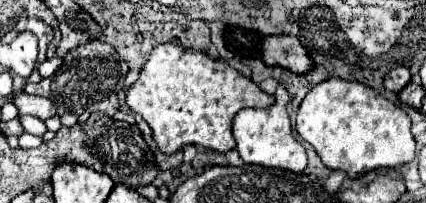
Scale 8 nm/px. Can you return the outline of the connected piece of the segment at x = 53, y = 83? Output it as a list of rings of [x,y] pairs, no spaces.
[[[92,40],[70,50],[64,56],[62,66],[50,78],[42,78],[38,84],[28,84],[24,90],[28,94],[50,98],[56,104],[56,114],[72,112],[80,116],[84,110],[88,110],[88,112],[104,112],[108,116],[114,116],[120,110],[118,92],[124,88],[126,74],[128,74],[126,60],[120,60],[110,44]]]

